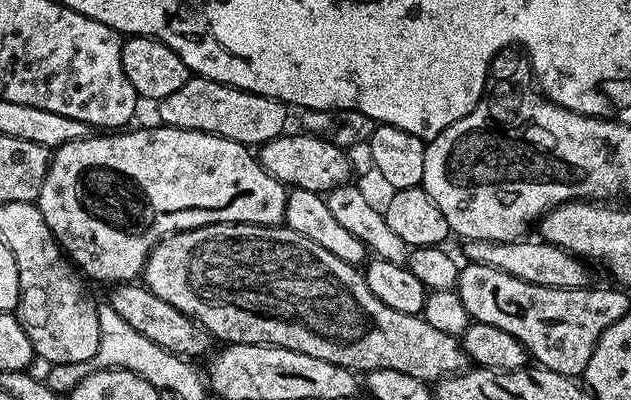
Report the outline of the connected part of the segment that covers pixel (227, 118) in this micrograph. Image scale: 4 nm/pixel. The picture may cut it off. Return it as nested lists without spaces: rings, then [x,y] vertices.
[[[192,75],[185,82],[185,86],[181,86],[181,90],[169,94],[169,98],[158,100],[157,108],[159,108],[160,125],[181,130],[208,132],[248,146],[258,146],[276,140],[288,131],[289,108],[283,101],[246,92],[204,76]]]

